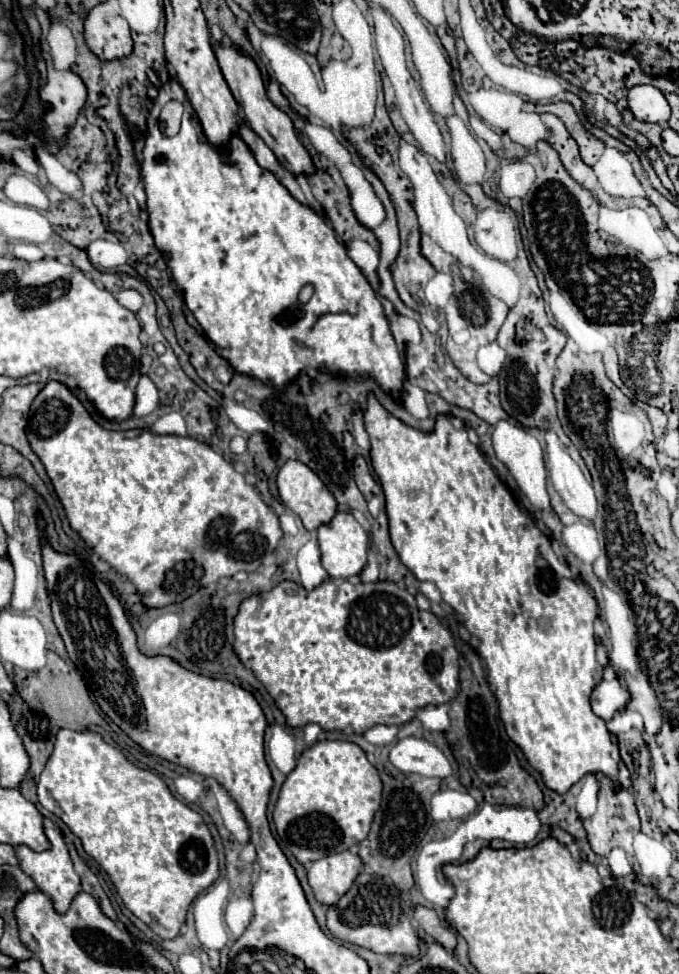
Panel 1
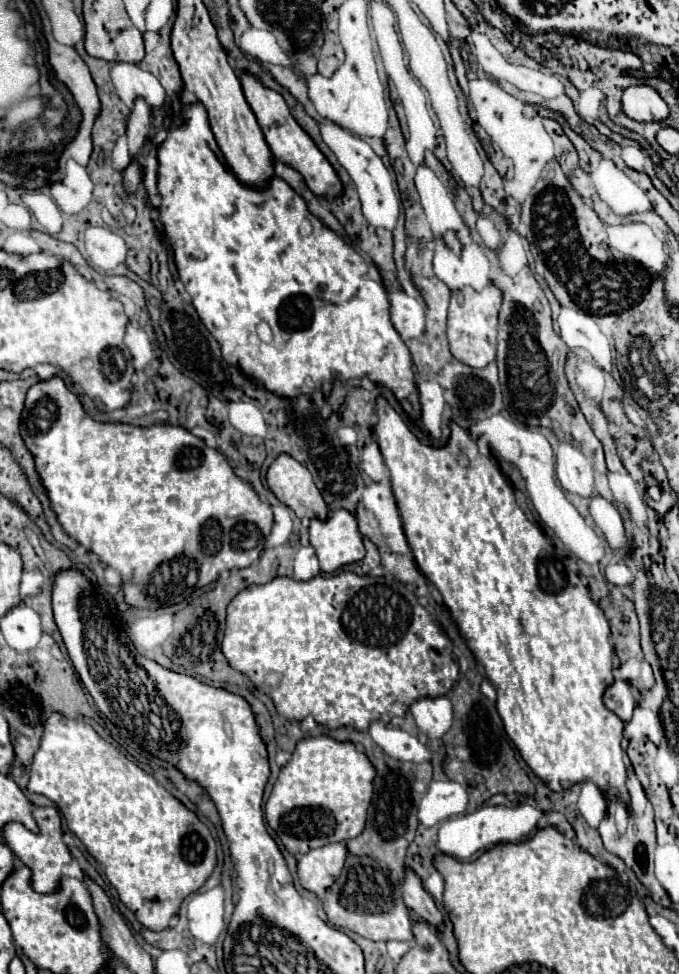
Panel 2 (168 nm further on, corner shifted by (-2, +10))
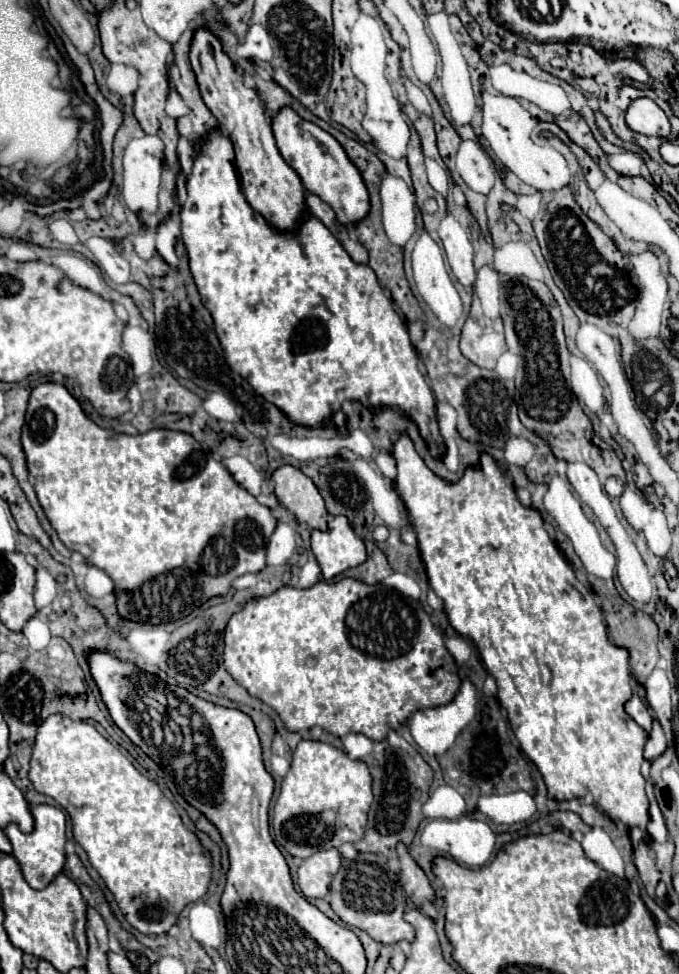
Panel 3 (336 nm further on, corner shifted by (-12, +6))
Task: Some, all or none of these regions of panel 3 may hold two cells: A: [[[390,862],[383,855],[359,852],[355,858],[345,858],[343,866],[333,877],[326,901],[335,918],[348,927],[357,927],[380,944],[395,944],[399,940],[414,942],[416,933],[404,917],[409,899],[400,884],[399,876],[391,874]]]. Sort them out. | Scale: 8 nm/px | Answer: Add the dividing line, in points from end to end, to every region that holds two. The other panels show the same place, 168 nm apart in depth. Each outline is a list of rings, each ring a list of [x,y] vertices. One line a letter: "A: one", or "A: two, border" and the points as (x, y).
A: one

